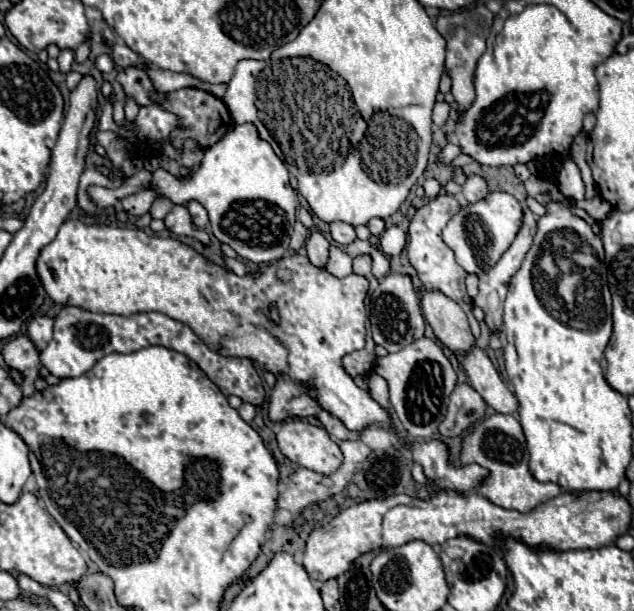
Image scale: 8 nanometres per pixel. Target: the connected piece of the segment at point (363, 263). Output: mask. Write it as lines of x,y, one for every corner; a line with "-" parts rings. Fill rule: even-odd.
358,256
354,260
354,272
360,274
360,276
364,276
364,278
368,278
368,282
370,282
368,294
372,294
376,290
376,286
378,286
378,280
372,274
372,258
370,256

